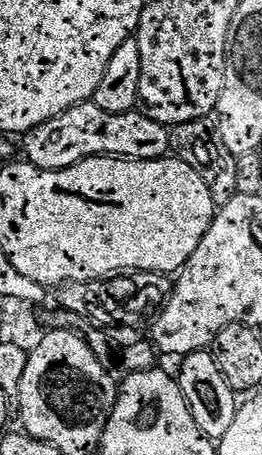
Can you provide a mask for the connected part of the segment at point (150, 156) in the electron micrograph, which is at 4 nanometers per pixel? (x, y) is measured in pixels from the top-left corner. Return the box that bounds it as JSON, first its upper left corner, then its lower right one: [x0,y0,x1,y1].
[23,104,170,169]

